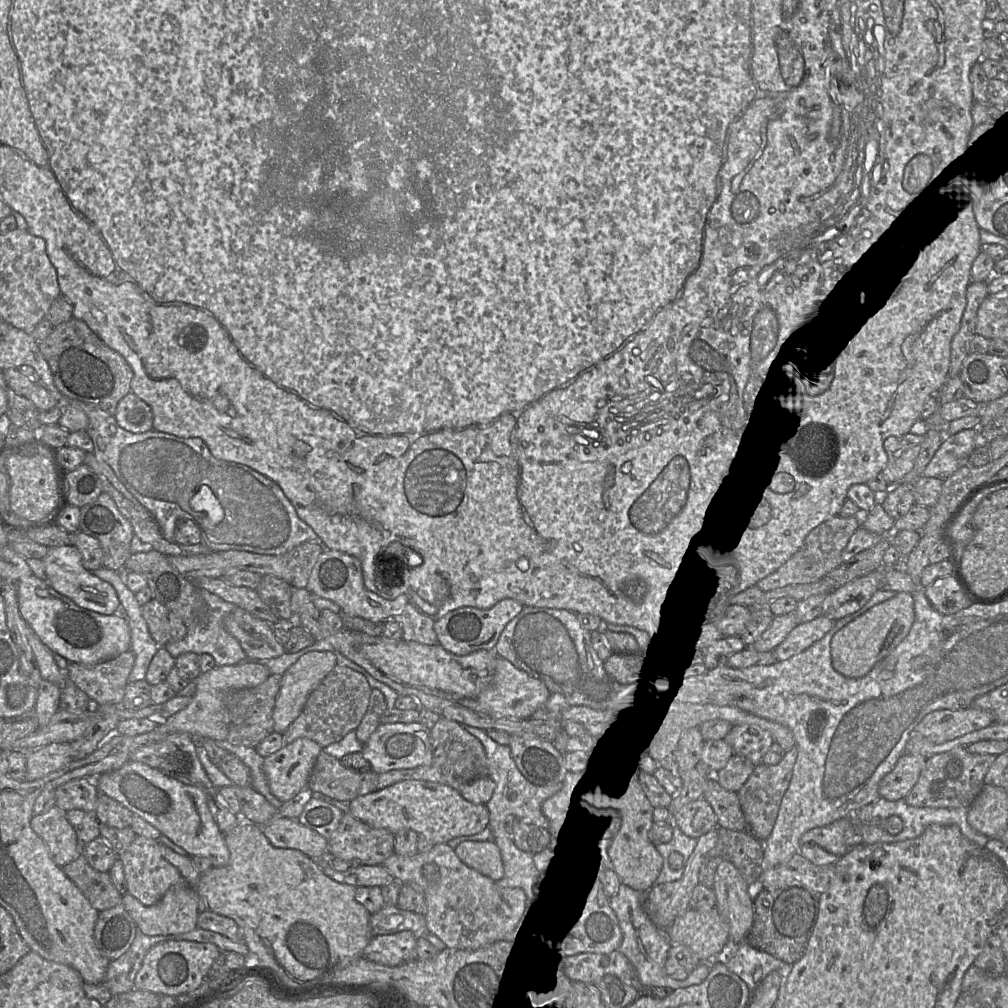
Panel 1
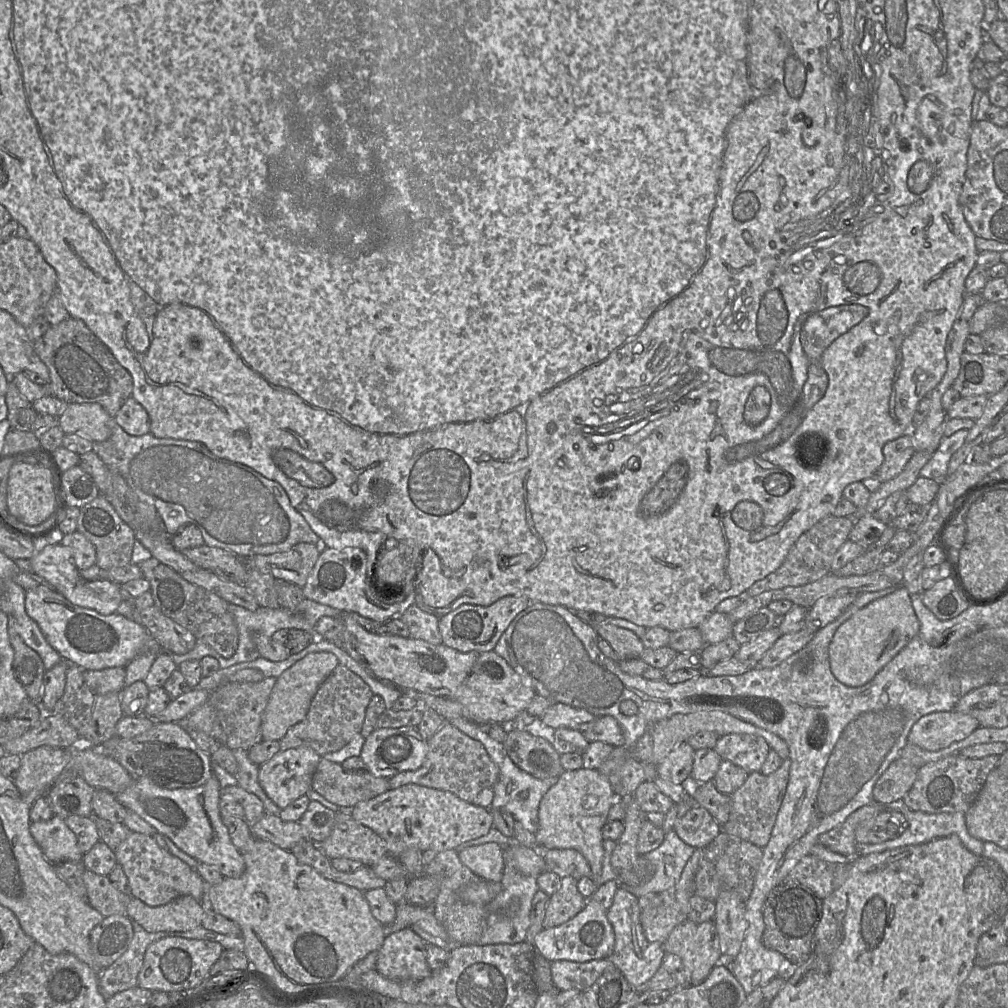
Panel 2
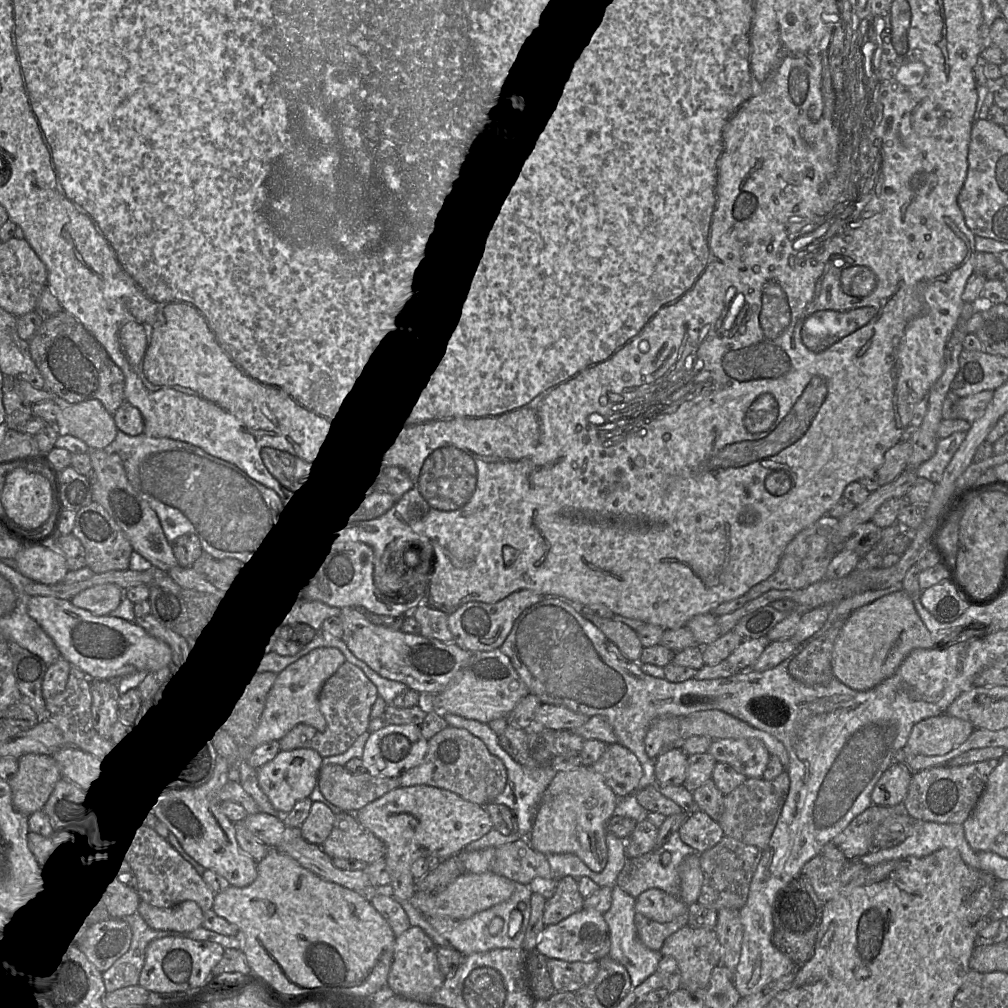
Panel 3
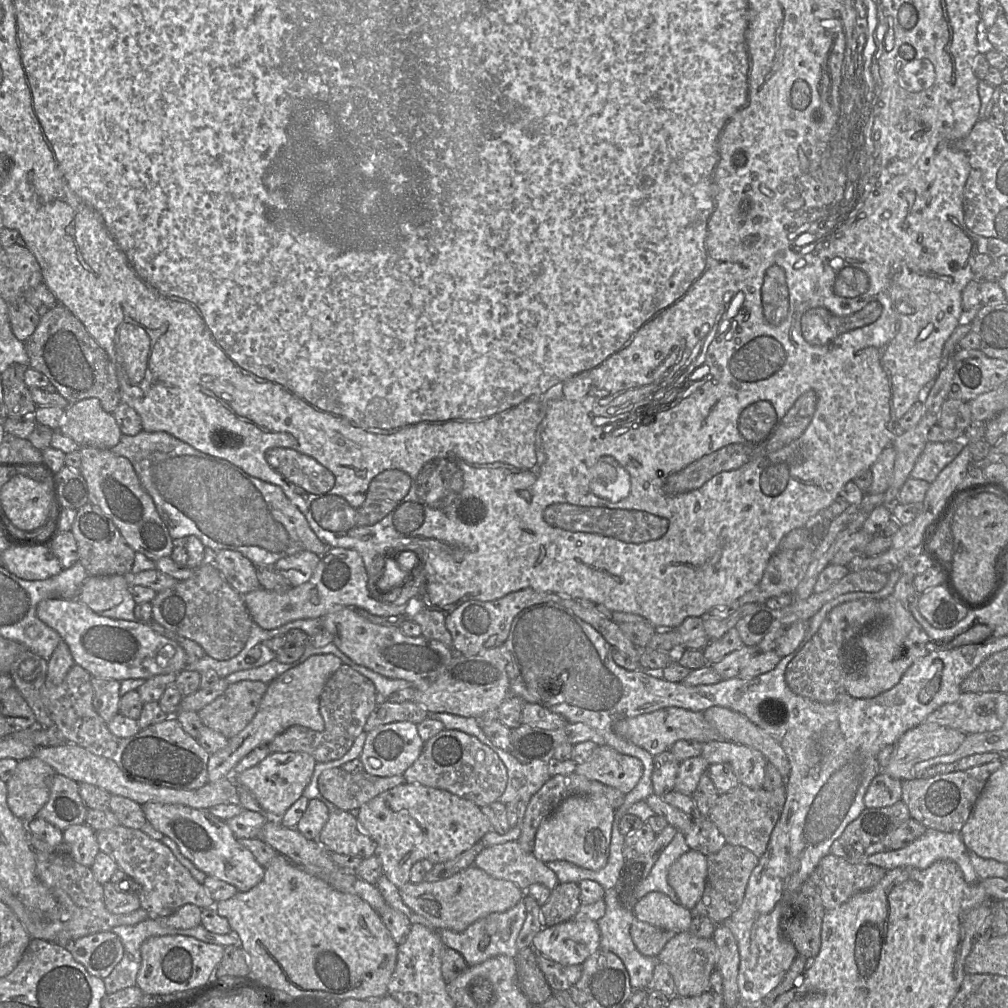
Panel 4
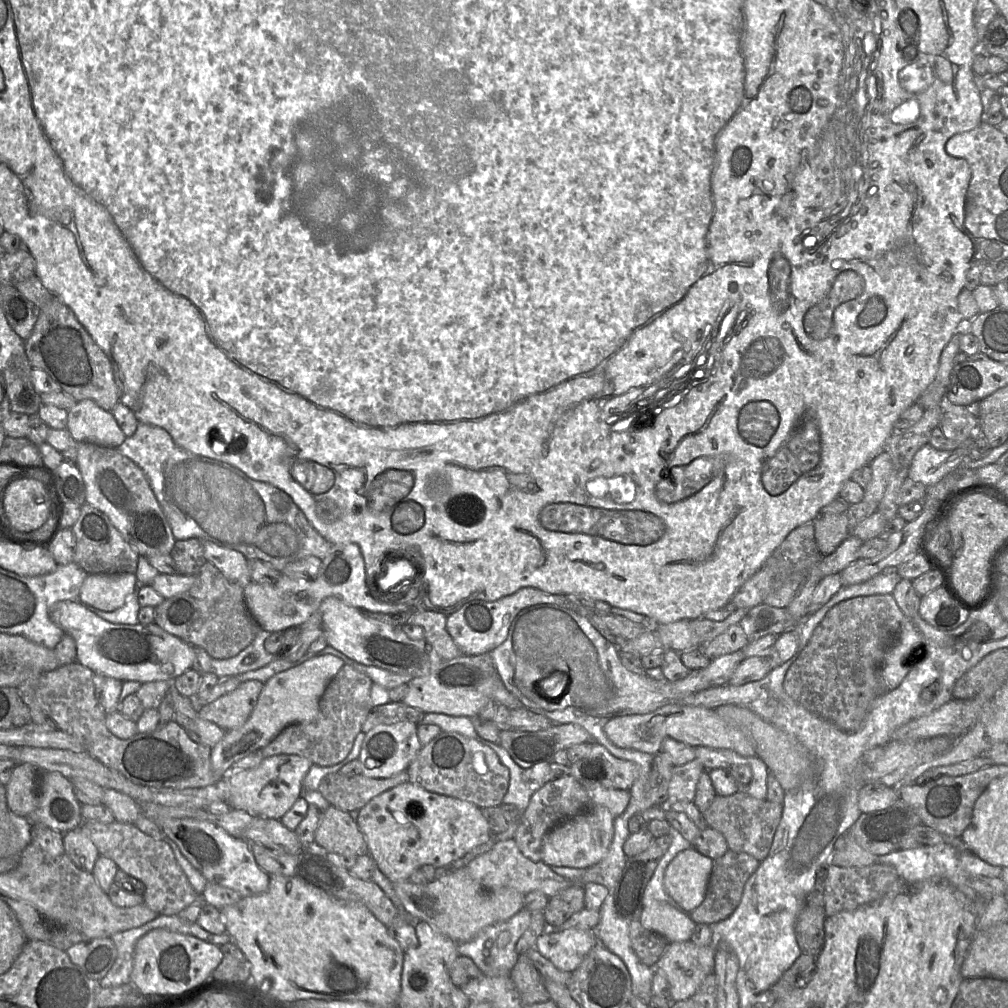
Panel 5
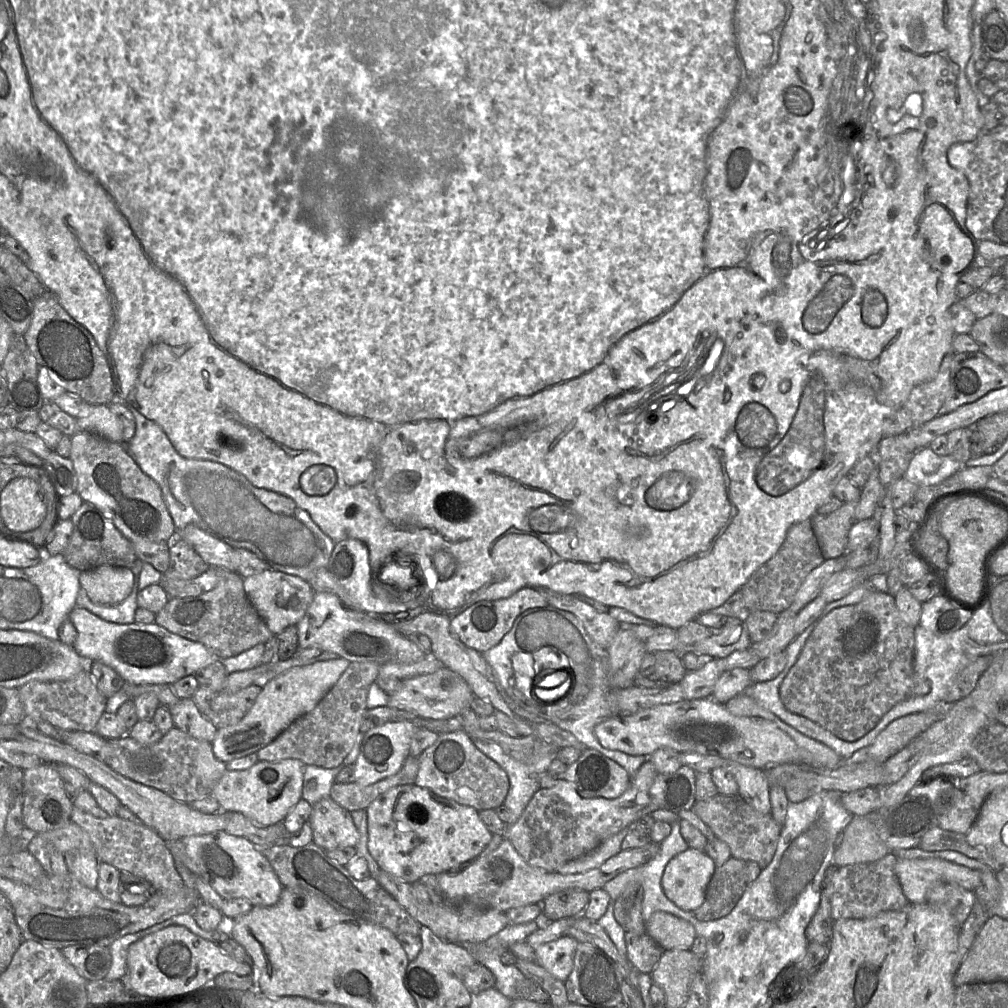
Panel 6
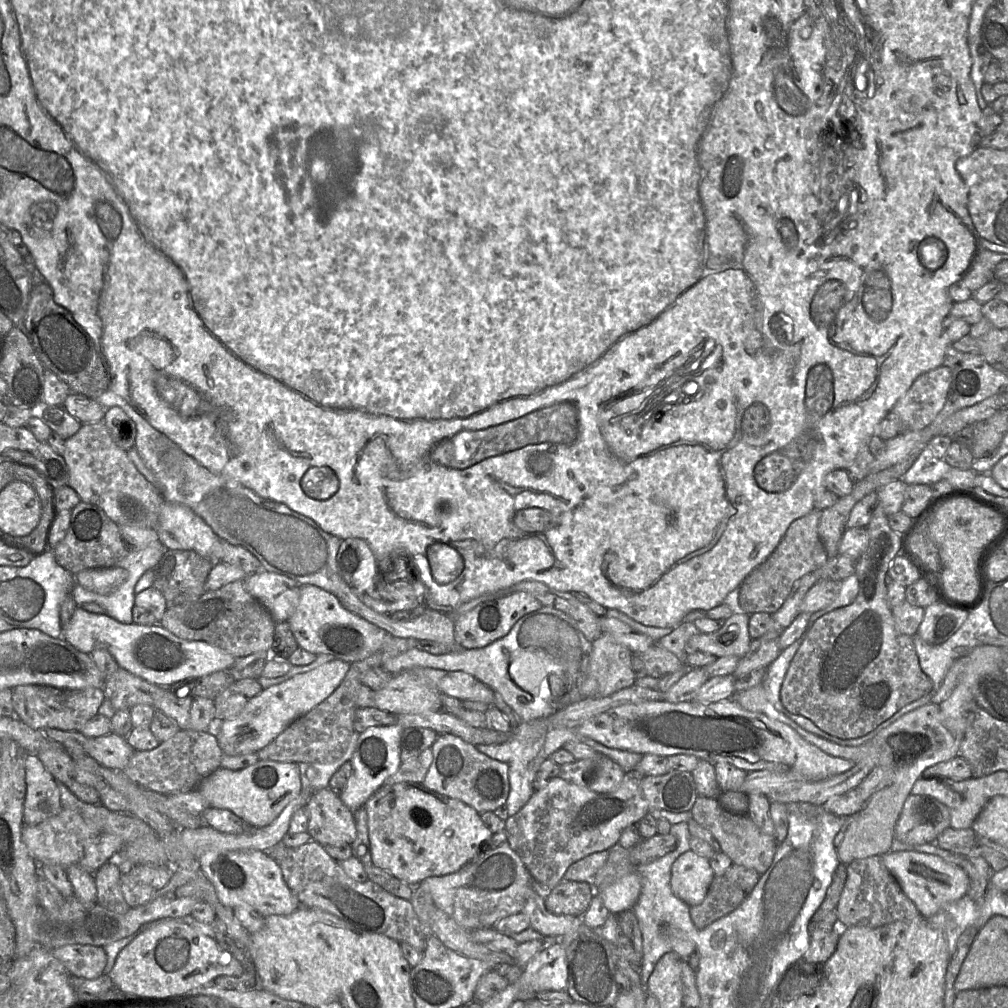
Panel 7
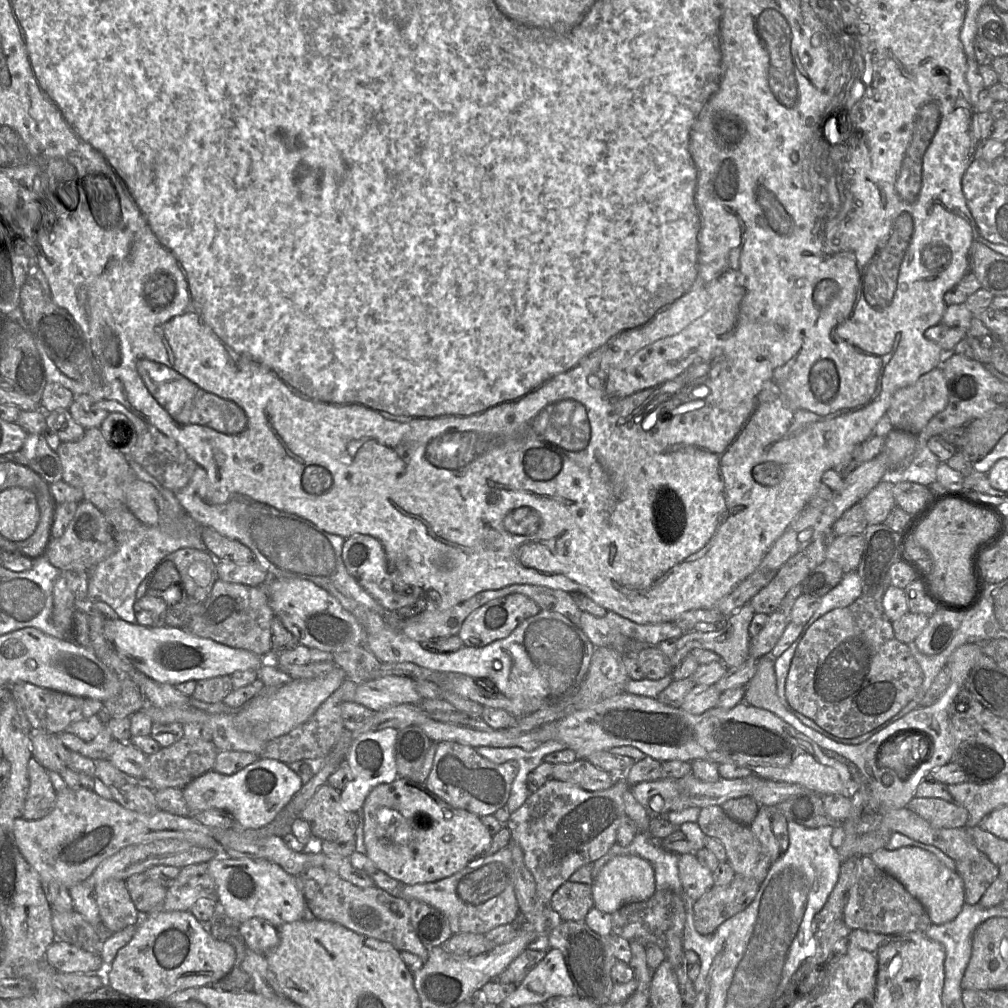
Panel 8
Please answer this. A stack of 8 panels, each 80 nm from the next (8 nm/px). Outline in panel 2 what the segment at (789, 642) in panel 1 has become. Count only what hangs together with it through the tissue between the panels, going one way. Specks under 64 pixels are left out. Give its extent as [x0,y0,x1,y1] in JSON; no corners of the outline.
[758,627,815,668]

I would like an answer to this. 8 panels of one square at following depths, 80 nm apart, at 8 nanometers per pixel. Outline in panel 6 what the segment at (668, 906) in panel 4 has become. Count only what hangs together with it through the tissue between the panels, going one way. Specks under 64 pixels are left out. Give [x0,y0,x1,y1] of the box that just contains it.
[645,912,696,950]

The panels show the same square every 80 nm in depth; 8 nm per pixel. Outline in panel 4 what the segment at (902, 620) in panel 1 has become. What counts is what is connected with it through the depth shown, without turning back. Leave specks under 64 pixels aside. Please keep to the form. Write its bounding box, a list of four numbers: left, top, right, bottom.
[846,594,932,698]

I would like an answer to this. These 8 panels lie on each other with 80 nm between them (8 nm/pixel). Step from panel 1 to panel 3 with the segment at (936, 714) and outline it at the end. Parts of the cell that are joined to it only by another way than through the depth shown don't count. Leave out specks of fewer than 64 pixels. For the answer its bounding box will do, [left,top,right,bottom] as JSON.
[902,713,976,756]

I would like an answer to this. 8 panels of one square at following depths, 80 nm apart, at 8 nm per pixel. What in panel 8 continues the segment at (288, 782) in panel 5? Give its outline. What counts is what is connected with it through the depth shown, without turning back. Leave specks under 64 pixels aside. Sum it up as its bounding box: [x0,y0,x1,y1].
[182,758,302,829]

